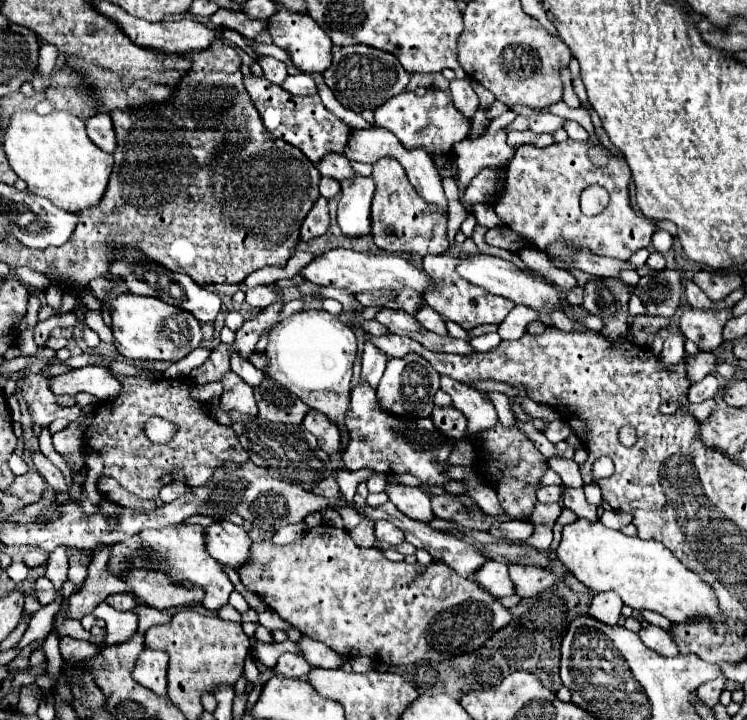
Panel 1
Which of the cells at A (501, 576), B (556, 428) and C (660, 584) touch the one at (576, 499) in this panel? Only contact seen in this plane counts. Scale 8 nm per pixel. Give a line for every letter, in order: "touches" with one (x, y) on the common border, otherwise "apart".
A: apart
B: apart
C: touches (588, 520)

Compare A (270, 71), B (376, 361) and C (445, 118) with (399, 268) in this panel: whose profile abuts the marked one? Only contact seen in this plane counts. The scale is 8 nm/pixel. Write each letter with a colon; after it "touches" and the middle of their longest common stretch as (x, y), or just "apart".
A: apart
B: apart
C: apart

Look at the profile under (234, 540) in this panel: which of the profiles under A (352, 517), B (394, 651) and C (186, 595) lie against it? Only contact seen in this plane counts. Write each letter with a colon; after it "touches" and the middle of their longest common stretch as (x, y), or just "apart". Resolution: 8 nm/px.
A: apart
B: touches (249, 554)
C: apart

